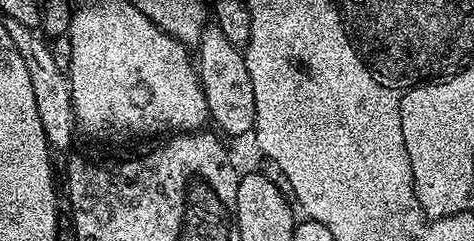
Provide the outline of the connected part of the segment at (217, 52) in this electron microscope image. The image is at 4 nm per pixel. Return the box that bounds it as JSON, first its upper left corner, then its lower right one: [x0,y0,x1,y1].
[194,22,256,136]

